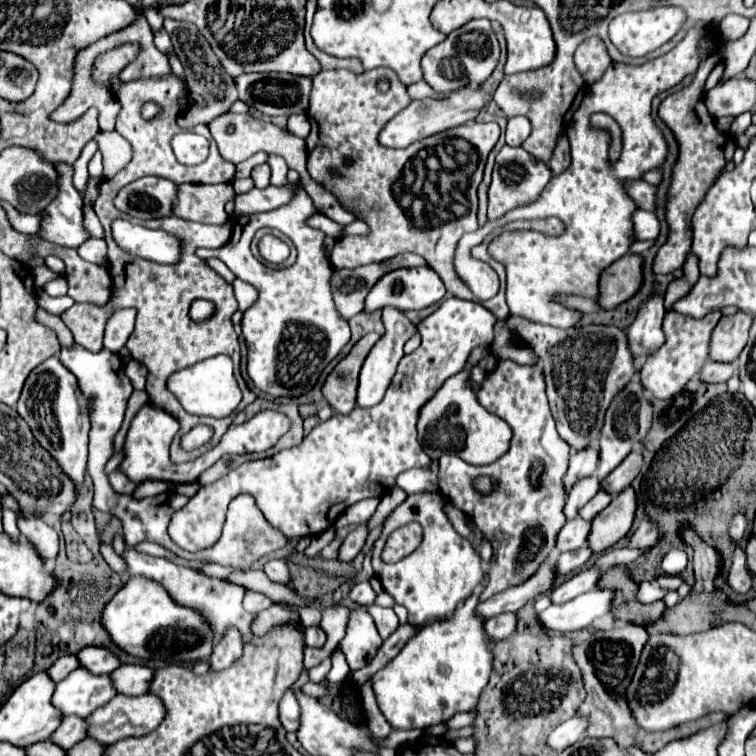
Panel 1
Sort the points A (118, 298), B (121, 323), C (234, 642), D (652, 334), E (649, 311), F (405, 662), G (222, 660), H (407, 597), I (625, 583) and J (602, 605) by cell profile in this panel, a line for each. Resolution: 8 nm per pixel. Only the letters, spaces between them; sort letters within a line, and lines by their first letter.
A
B
C G
D E
F
H
I
J

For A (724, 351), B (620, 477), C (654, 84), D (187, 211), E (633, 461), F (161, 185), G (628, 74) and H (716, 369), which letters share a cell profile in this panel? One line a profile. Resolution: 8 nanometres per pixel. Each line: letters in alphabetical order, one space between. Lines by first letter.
A
B E
C G
D
F
H

